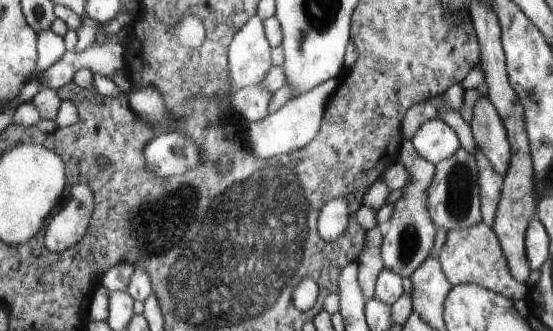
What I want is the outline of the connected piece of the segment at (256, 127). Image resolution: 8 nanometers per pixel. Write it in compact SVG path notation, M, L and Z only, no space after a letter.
M329 79L321 85L317 85L309 93L296 98L291 97L285 105L261 121L250 122L245 128L250 150L258 158L269 159L299 151L311 143L323 121L326 103L338 88L339 83L339 79Z

